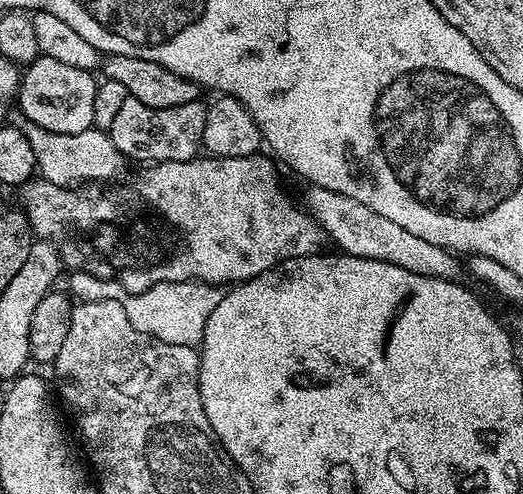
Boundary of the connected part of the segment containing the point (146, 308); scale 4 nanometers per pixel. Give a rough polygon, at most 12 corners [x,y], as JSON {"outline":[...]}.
{"outline":[[72,273],[79,302],[121,299],[131,323],[165,344],[198,347],[221,297],[210,282],[133,294]]}

